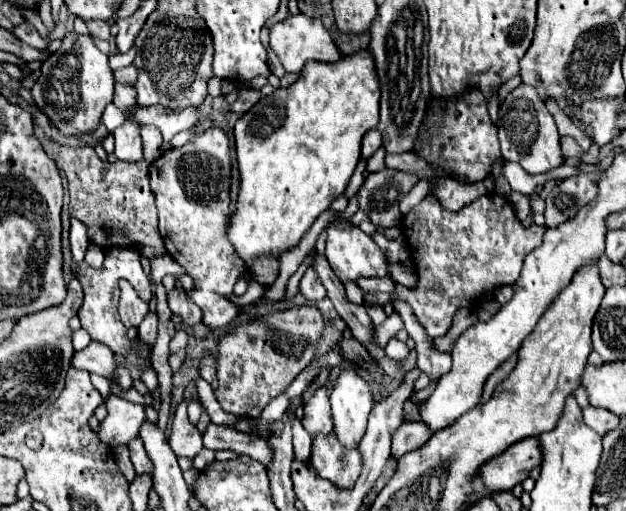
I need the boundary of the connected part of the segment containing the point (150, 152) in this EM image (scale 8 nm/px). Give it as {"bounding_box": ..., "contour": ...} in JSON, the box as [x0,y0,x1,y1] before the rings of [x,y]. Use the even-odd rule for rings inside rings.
{"bounding_box":[140,125,162,163],"contour":[[[142,125],[140,133],[142,133],[142,139],[144,139],[144,161],[152,163],[160,157],[158,149],[160,149],[160,143],[162,143],[162,133],[154,125]]]}

